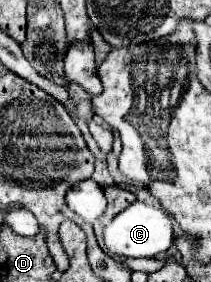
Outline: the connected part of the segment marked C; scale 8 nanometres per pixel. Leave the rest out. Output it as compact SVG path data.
M134 201L104 227L104 245L112 257L154 257L174 243L174 219L164 209Z

